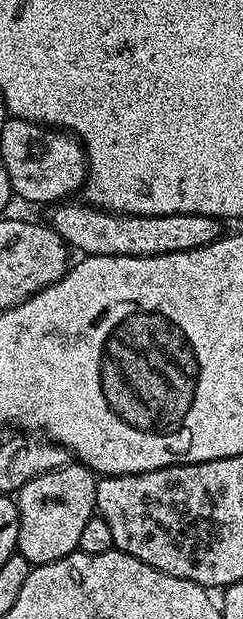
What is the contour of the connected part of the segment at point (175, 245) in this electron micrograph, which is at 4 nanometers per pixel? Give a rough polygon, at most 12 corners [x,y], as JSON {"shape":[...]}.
{"shape":[[61,202],[48,227],[85,256],[163,256],[222,235],[215,216]]}

